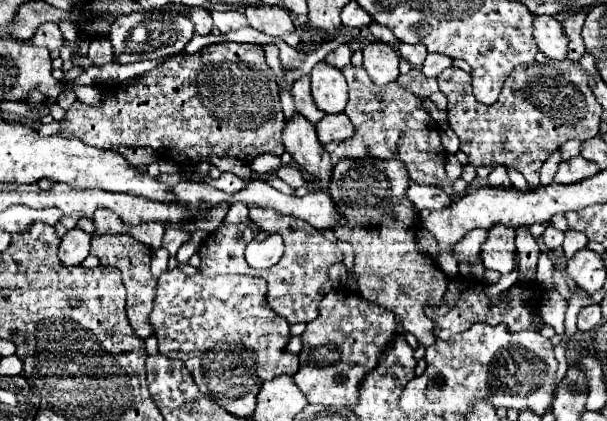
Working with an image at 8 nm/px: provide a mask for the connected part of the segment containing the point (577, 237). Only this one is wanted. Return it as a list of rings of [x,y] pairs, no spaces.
[[[566,230],[566,238],[564,238],[564,244],[562,244],[564,256],[570,260],[578,250],[582,250],[586,246],[586,242],[588,242],[586,234],[576,232],[576,230]]]

